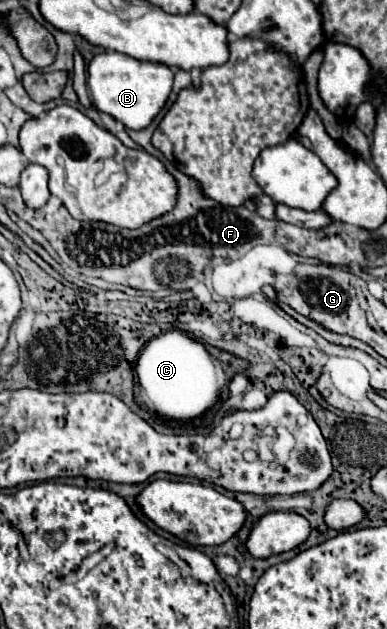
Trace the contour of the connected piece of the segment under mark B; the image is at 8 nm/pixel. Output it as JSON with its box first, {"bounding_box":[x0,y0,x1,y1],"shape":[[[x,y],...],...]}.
{"bounding_box":[88,50,174,130],"shape":[[[112,50],[96,54],[88,64],[88,86],[92,92],[94,108],[120,120],[130,130],[142,130],[154,120],[154,116],[168,100],[172,80],[174,72],[166,64],[140,62]]]}

